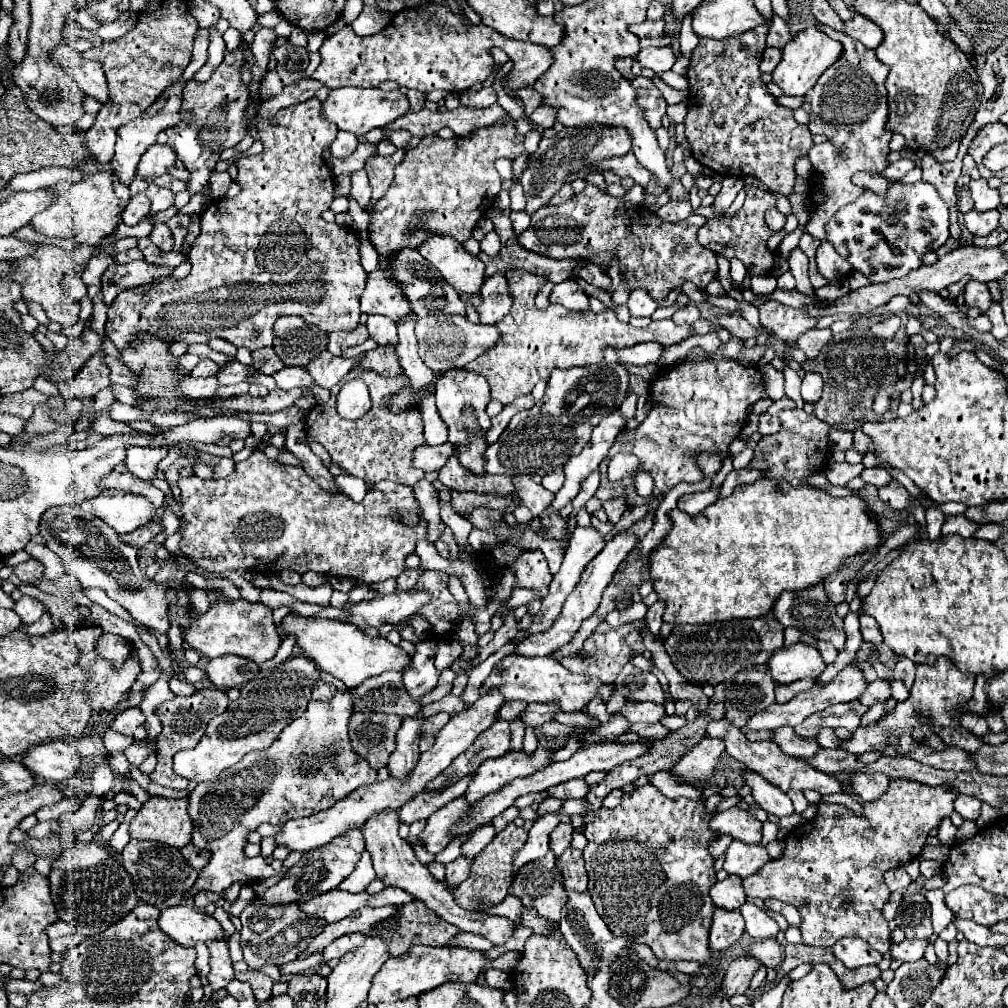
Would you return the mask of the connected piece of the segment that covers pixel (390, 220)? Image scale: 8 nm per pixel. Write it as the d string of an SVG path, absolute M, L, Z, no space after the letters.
M496 122L486 128L478 128L468 136L456 136L450 140L442 140L440 136L424 136L420 144L412 150L406 150L404 160L394 170L394 182L388 188L388 192L374 204L374 210L370 214L370 244L376 248L380 256L396 254L396 250L402 250L404 246L412 246L414 250L420 248L422 242L428 238L440 234L440 236L452 236L460 244L464 244L476 226L476 222L486 214L486 210L492 206L496 194L500 192L500 174L494 168L494 162L498 158L516 159L524 152L524 136L518 134L514 122Z

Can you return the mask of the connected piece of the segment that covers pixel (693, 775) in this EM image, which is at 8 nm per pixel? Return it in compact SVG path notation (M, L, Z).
M706 736L688 754L684 754L670 772L680 774L688 784L696 786L696 782L706 782L722 752L724 752L724 740Z

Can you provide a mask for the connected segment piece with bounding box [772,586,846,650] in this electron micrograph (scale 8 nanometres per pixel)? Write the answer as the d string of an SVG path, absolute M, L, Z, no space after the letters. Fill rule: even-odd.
M812 586L808 590L798 590L798 592L784 592L778 598L778 602L774 604L772 614L784 628L796 626L796 628L812 634L816 640L832 642L836 646L836 650L844 650L844 642L846 642L844 624L842 624L842 618L838 618L838 614L836 614L836 604L830 602L830 598L826 596L824 586Z

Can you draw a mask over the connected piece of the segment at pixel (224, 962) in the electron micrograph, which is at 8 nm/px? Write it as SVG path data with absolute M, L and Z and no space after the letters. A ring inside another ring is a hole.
M214 940L214 942L208 942L206 946L210 950L208 982L212 986L212 992L224 990L226 984L234 980L234 968L232 968L232 960L228 954L228 944L226 940Z

